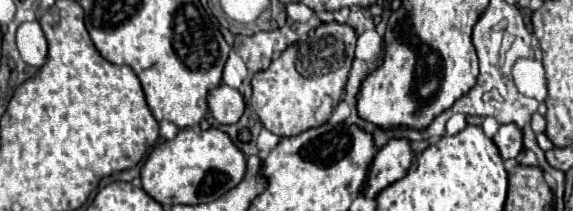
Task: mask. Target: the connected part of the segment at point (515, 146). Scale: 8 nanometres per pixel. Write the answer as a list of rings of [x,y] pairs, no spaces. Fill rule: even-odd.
[[[502,124],[492,140],[498,146],[500,156],[504,160],[516,158],[522,150],[522,132],[520,128],[516,128],[516,124]]]

